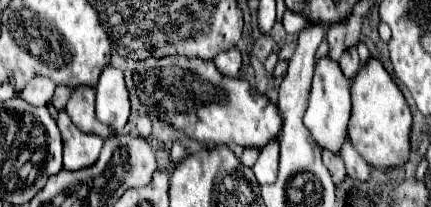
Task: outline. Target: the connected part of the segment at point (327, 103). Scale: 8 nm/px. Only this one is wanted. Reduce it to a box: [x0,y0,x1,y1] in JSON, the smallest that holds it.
[304,58,350,156]

